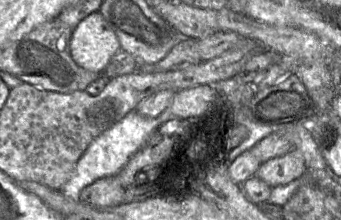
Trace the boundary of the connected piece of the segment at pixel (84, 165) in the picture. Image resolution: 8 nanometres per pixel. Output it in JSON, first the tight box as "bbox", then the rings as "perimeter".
{"bbox":[60,107,180,201],"perimeter":[[[169,107],[163,111],[163,113],[161,113],[158,117],[155,118],[150,118],[150,117],[146,117],[143,116],[141,114],[139,114],[136,110],[129,112],[123,119],[121,119],[119,122],[117,122],[115,125],[113,125],[111,128],[107,129],[106,131],[104,131],[103,133],[101,133],[99,136],[97,136],[91,143],[90,145],[87,147],[86,151],[84,152],[84,154],[81,156],[81,158],[79,159],[79,161],[77,162],[77,165],[75,167],[75,170],[70,178],[70,180],[62,187],[62,189],[60,190],[65,196],[75,200],[75,201],[79,201],[79,197],[80,197],[80,193],[81,191],[91,185],[92,183],[94,183],[95,181],[97,181],[98,179],[101,178],[105,178],[105,177],[109,177],[109,176],[115,176],[117,175],[117,173],[122,170],[122,168],[126,165],[126,163],[128,162],[128,160],[130,159],[130,157],[135,154],[149,139],[149,137],[156,131],[156,129],[158,127],[160,127],[163,123],[165,123],[166,121],[169,121],[171,119],[180,119],[180,118],[173,118],[172,113],[170,112]]]}

